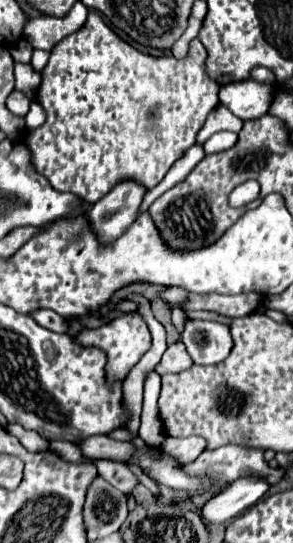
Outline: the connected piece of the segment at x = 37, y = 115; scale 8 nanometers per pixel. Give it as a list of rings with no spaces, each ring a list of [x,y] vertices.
[[[36,97],[30,99],[30,111],[28,111],[28,115],[26,115],[24,119],[26,119],[26,129],[28,129],[28,131],[38,129],[38,127],[46,121],[46,113],[44,113],[44,109],[42,109],[42,105],[38,103]]]

